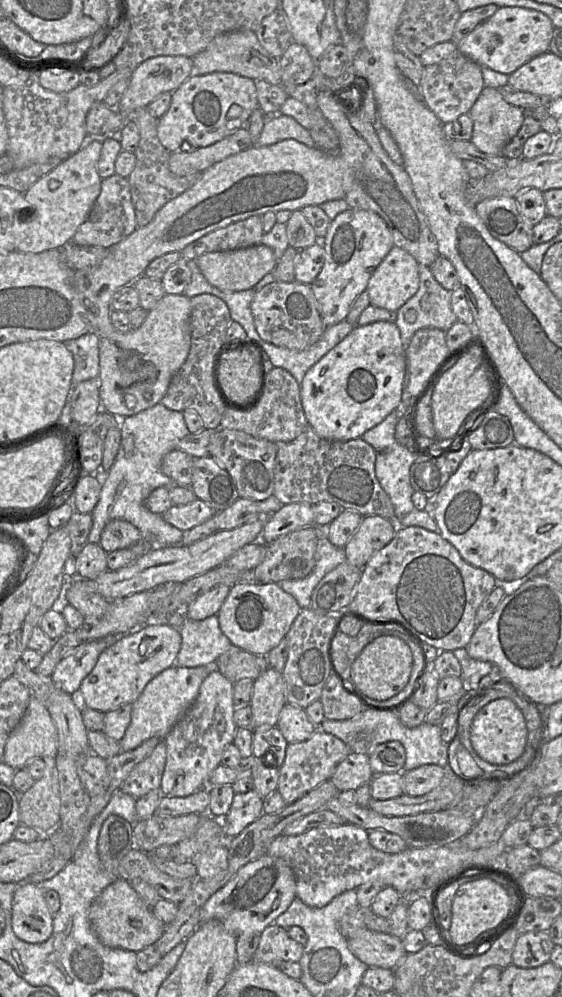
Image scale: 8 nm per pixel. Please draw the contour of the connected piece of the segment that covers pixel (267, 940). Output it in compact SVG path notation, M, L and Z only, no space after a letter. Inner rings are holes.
M273 923L262 931L253 961L279 968L284 961L299 962L303 951L304 946L293 940L285 928Z

